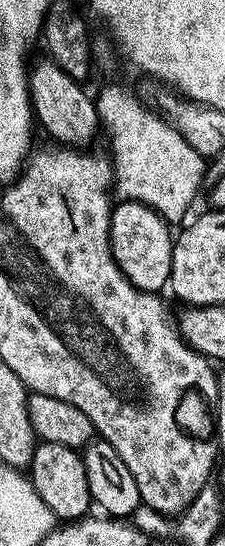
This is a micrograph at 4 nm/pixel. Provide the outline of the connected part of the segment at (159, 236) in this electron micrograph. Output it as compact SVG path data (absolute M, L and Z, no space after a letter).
M128 199L119 203L112 207L109 222L109 246L113 258L121 274L129 278L134 288L140 288L142 292L162 293L162 288L166 289L171 279L172 225L148 204Z

